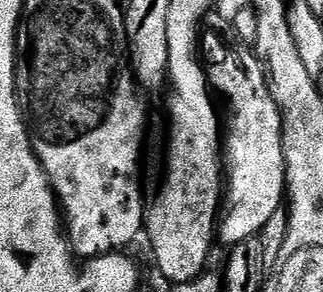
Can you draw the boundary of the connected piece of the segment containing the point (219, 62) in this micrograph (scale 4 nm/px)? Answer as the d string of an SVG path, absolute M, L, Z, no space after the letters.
M229 27L208 28L200 36L206 78L211 89L226 99L230 111L230 117L224 120L224 207L216 232L221 243L223 240L226 246L233 246L255 239L268 218L283 207L286 163L282 149L282 112L272 98L265 67L257 55Z

